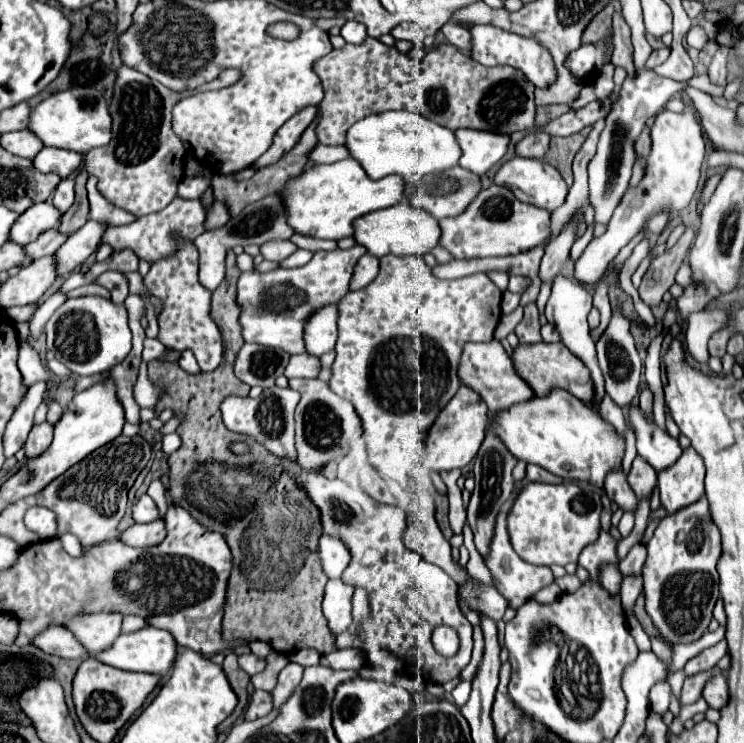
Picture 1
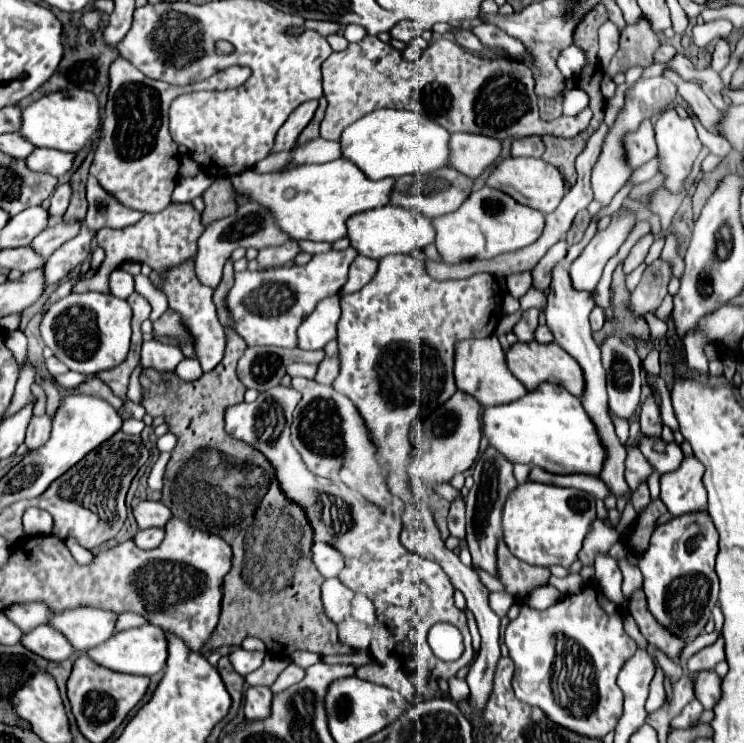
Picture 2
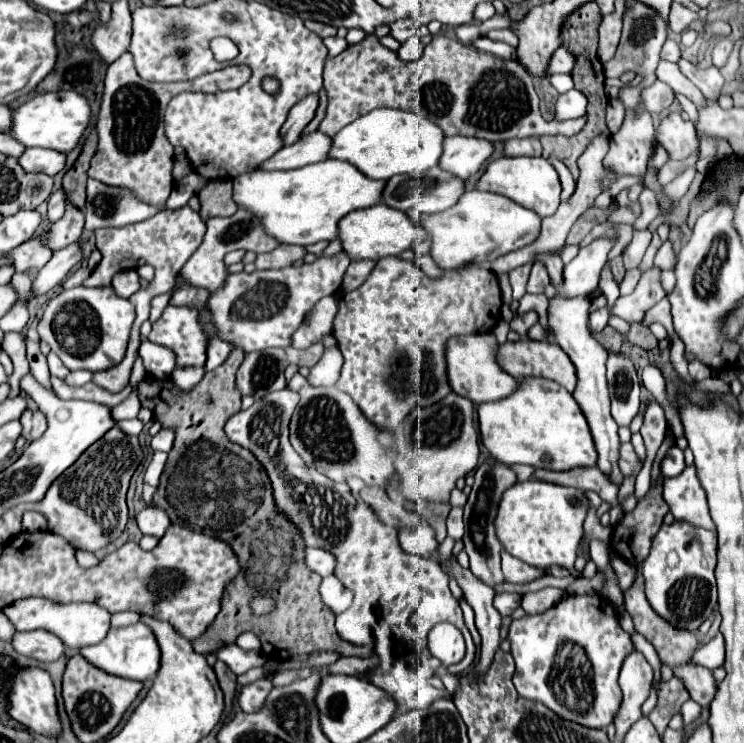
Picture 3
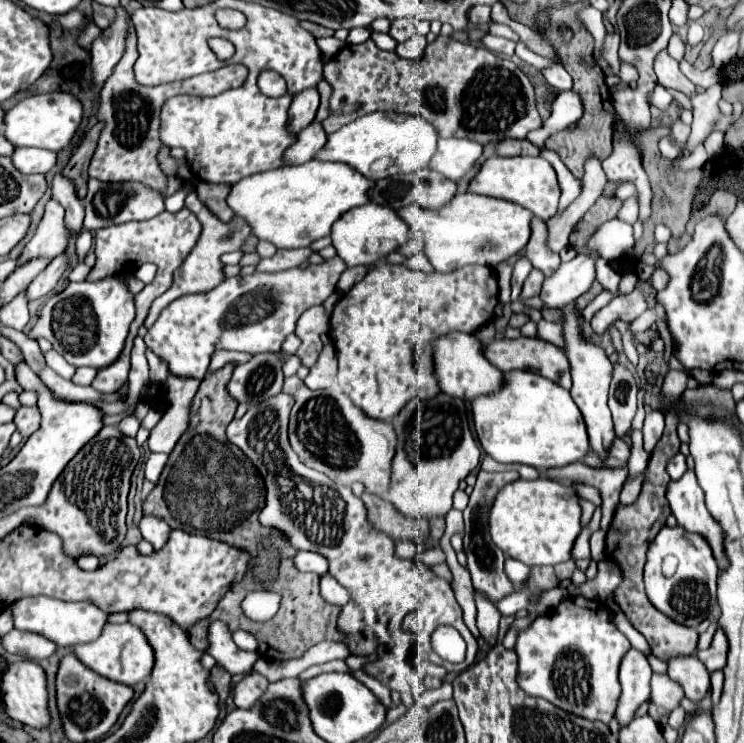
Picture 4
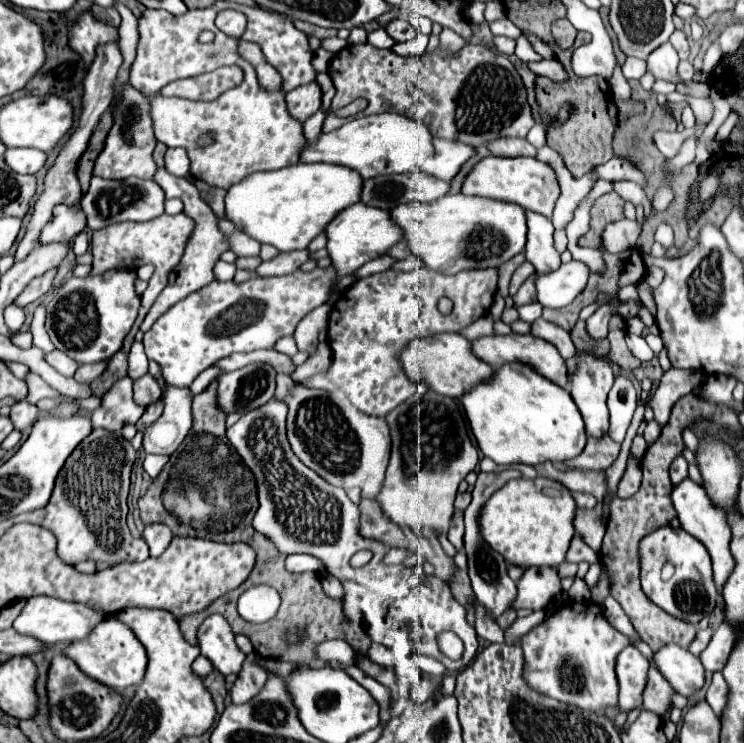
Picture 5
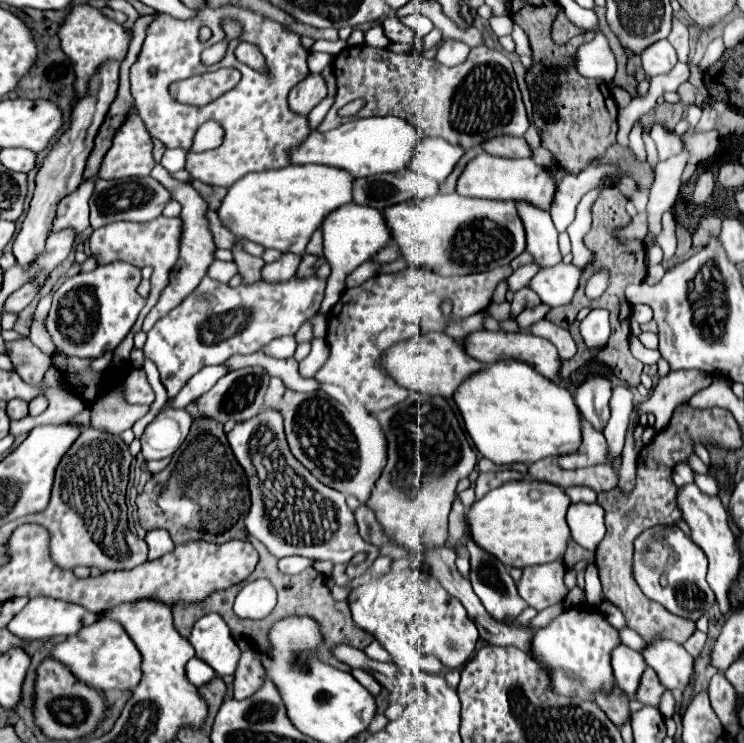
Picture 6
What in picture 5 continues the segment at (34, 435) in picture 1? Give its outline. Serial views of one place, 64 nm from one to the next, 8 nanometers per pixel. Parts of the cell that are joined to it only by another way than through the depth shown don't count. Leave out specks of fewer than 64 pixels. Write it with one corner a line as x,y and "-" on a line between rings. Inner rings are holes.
20,400
20,402
16,402
16,404
12,406
10,420
12,420
12,424
14,424
16,430
28,432
28,430
34,426
36,418
38,418
38,408
36,408
36,406
32,406
32,404
24,402
24,400

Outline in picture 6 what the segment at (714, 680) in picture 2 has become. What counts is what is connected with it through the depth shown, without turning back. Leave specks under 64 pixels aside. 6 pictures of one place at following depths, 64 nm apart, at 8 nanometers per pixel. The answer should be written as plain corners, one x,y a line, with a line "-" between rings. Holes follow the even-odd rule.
656,640
642,652
646,664
658,672
660,682
668,690
686,690
696,676
696,660
672,640

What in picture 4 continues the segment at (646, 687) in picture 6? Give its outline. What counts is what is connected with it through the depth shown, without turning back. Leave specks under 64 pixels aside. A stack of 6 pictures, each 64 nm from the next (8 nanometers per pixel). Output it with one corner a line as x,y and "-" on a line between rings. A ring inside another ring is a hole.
654,674
648,714
660,726
666,726
670,712
680,704
682,698
684,698
684,692
682,692
682,686
678,682
670,680
670,676
666,676
666,674

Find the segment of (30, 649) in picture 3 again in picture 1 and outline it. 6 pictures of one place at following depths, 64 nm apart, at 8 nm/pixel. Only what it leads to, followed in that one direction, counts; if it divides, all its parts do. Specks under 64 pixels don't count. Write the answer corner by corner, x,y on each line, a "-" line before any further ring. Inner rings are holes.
46,628
42,634
34,638
34,644
40,650
60,658
94,656
92,652
86,652
86,648
82,648
82,644
78,644
78,640
74,640
74,634
66,628

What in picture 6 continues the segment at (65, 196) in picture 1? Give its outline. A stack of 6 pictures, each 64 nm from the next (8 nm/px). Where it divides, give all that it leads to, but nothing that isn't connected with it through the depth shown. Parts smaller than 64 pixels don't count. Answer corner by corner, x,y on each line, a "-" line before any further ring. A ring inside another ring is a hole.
86,180
80,184
80,188
76,192
66,196
58,204
58,212
56,212
50,234
58,232
62,228
74,228
74,232
80,234
82,230
86,230
90,226
88,224
88,200
92,196
92,190
94,190
94,180

